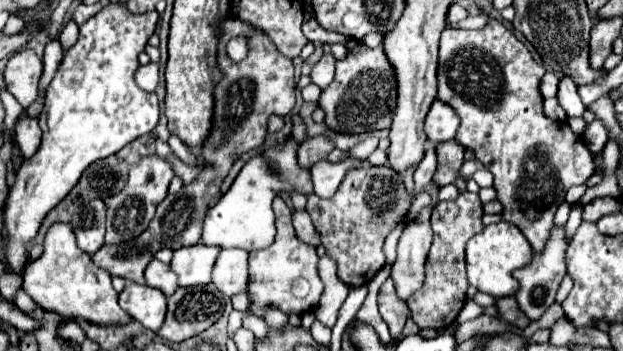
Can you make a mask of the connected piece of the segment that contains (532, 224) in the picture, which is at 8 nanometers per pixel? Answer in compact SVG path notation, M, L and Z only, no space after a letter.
M489 18L481 30L447 28L441 34L437 100L449 104L457 112L461 124L455 134L455 142L467 150L473 150L475 158L493 174L497 200L503 204L503 220L519 226L535 254L545 248L549 230L553 228L553 216L557 206L565 200L567 190L571 186L585 184L585 180L595 172L603 174L603 156L595 158L595 154L587 150L585 140L569 130L567 122L557 122L543 114L543 96L539 92L543 74L545 68L533 60L527 46L495 18Z

